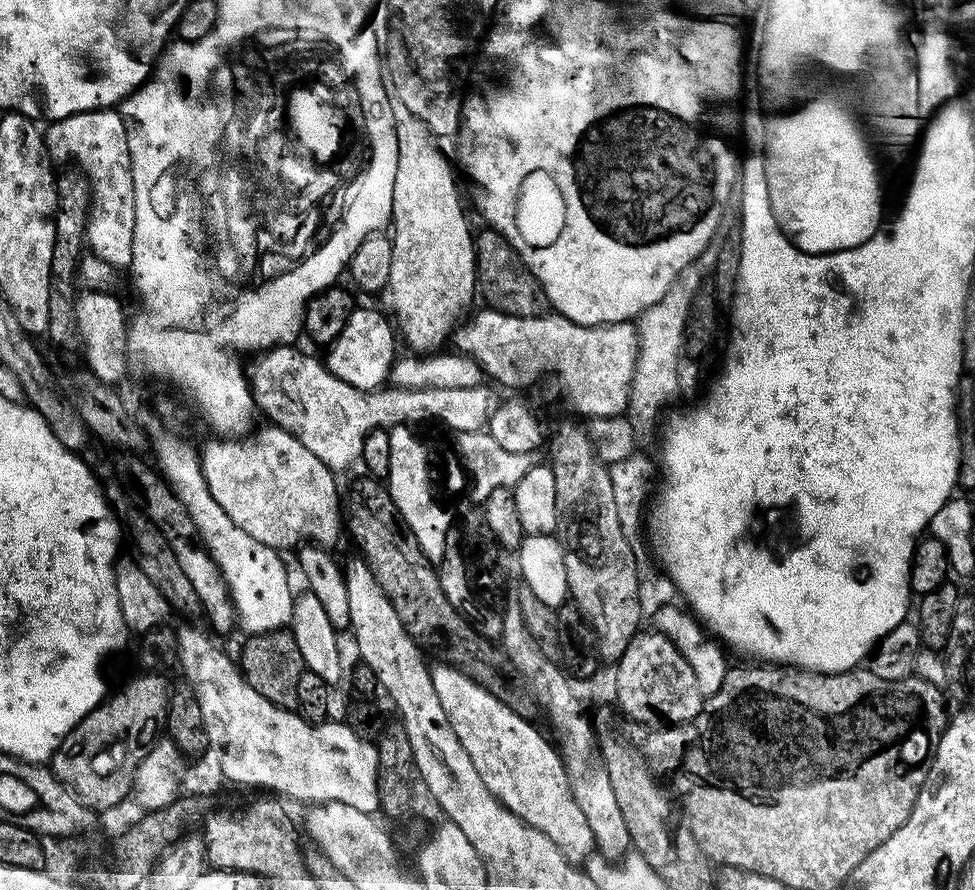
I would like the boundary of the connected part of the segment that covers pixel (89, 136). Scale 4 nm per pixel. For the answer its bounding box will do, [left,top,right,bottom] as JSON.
[43,107,132,270]

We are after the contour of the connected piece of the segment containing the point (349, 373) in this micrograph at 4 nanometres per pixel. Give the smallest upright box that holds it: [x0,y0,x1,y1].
[326,307,398,392]

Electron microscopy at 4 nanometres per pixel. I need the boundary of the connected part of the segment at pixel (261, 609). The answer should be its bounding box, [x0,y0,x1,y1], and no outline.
[206,523,294,634]

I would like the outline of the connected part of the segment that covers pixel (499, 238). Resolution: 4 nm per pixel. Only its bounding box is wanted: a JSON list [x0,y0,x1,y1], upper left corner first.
[474,226,550,319]

